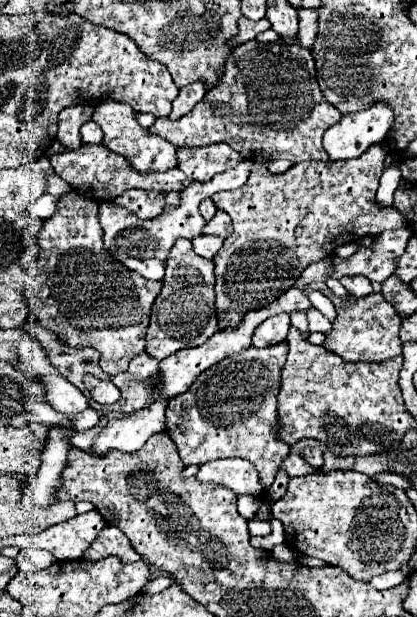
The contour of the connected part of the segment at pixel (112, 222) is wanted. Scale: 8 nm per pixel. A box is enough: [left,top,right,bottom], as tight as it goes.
[100,161,252,281]

